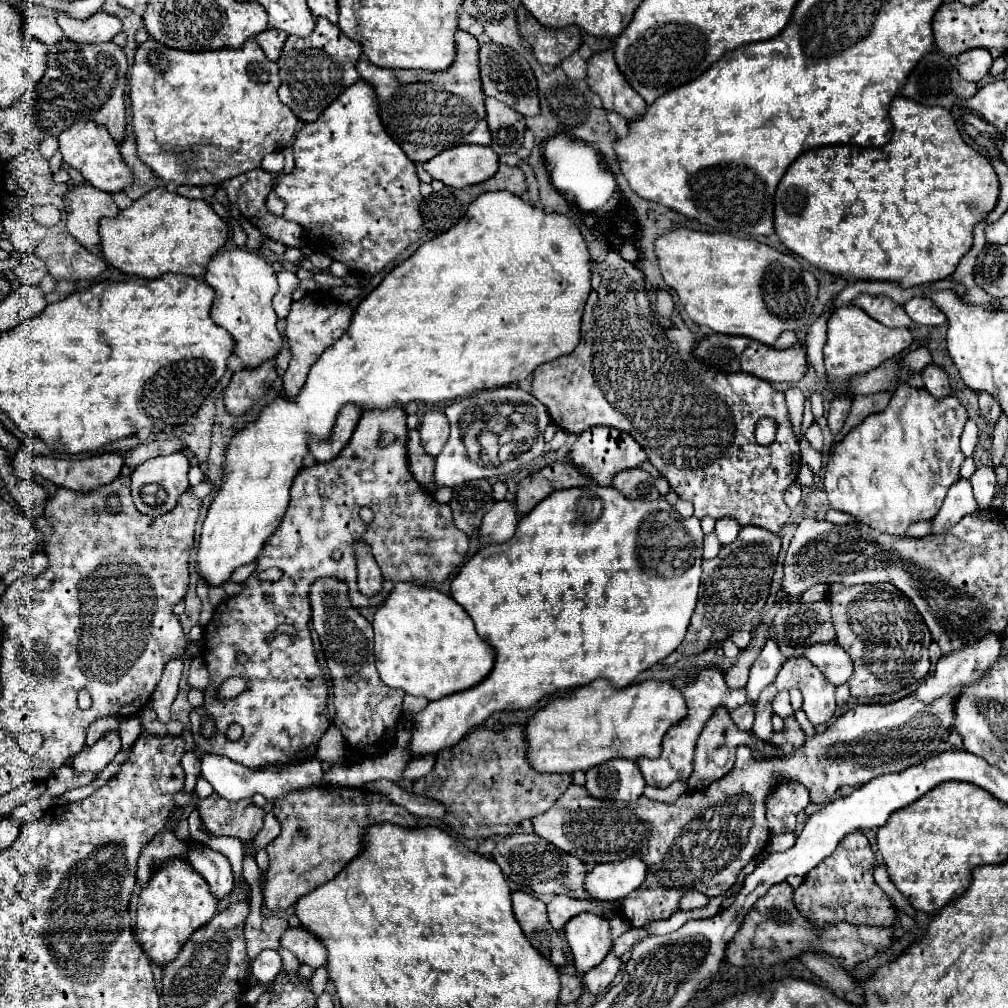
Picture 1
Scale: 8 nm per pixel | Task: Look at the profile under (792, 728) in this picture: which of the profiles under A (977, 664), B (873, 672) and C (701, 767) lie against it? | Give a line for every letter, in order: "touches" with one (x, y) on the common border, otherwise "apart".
A: touches (794, 750)
B: apart
C: touches (774, 746)

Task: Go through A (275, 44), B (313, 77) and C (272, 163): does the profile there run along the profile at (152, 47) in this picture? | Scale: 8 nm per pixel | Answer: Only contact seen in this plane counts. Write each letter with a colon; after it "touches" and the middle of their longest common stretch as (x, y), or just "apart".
A: touches (263, 51)
B: touches (278, 94)
C: touches (268, 154)

